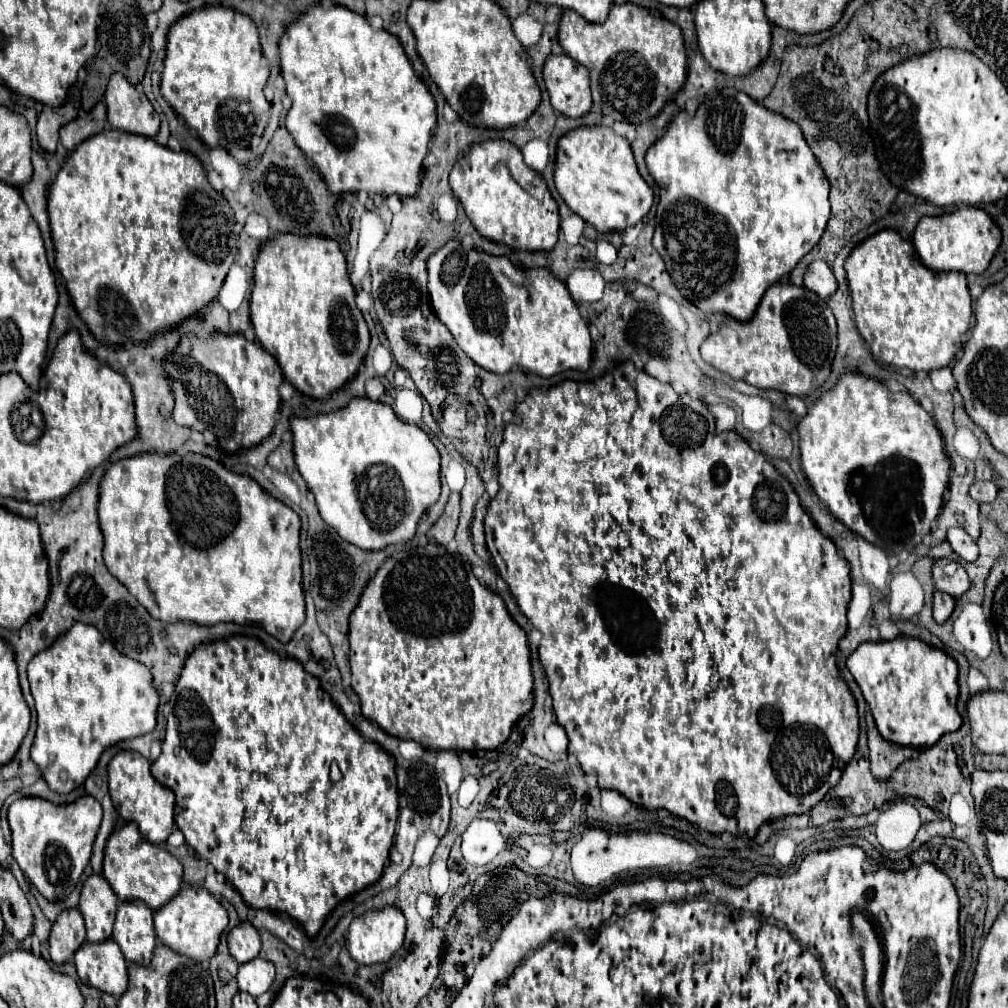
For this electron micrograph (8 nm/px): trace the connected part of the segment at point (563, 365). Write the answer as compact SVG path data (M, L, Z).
M452 239L428 259L428 291L438 319L450 329L462 351L482 369L508 373L518 367L542 377L568 369L586 371L592 361L592 339L588 323L578 311L566 285L546 269L516 269L508 257L494 257L476 249L464 249Z

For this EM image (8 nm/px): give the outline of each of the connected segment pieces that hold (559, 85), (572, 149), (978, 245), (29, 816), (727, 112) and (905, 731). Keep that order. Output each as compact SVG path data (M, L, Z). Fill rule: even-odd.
M550 55L544 63L550 103L566 117L582 117L592 107L590 73L568 55Z
M606 125L580 127L560 139L558 153L556 153L554 181L556 181L556 189L562 195L562 199L566 201L566 205L600 233L610 233L610 231L624 233L628 227L640 223L648 215L648 211L654 203L654 191L638 173L630 143L624 137L620 137L612 127L606 127Z
M960 207L940 217L922 217L916 225L912 245L928 269L982 273L1000 245L1000 227L992 217L976 207Z
M90 795L70 805L54 805L40 797L22 797L10 805L8 821L12 831L12 855L24 875L48 901L64 901L76 889L90 861L102 821L100 803Z
M716 89L712 91L698 107L696 115L690 117L686 111L680 111L674 121L668 125L668 131L648 149L646 153L646 165L656 183L660 185L660 201L658 201L658 213L656 213L656 231L654 231L654 249L662 255L668 273L672 277L672 283L678 287L678 291L694 303L704 315L710 313L722 313L738 321L750 321L766 293L766 289L774 283L778 283L784 275L788 275L796 263L820 241L824 227L830 217L830 203L828 203L828 179L816 161L814 153L810 151L808 143L804 141L804 135L800 127L794 125L794 121L784 119L782 115L770 113L764 105L750 99L746 93L738 89Z
M898 637L892 641L876 641L876 643L868 641L862 643L848 657L848 669L854 675L858 687L862 689L862 695L870 707L878 733L884 739L890 739L890 743L922 749L922 747L932 747L942 735L960 729L962 717L956 709L958 665L944 651L930 647L924 641L914 637Z

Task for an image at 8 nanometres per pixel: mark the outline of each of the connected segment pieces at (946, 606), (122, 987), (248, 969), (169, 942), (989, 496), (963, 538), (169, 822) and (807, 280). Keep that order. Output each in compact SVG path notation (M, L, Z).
M940 591L934 593L934 619L936 619L936 623L944 623L952 615L954 607L956 607L954 597L940 593Z
M114 939L102 943L86 941L76 951L74 965L80 981L102 993L120 997L128 987L128 967Z
M256 957L254 961L248 961L240 965L238 969L238 985L240 991L250 993L252 997L258 997L270 989L274 981L274 963L268 959Z
M186 887L154 913L154 927L162 945L194 961L206 961L214 957L220 943L220 935L228 927L228 913L206 889Z
M976 481L970 487L970 497L974 497L978 503L994 503L998 497L998 487L990 481Z
M950 529L948 531L948 541L952 545L952 549L964 559L964 561L976 561L978 559L978 545L976 541L964 531L964 529Z
M120 751L108 765L110 797L118 815L126 821L136 821L144 839L160 845L174 827L174 793L166 791L150 773L150 761L136 751Z
M826 261L810 263L804 275L804 287L818 293L822 299L830 299L830 295L834 295L834 291L838 289L834 273L830 271L830 265Z

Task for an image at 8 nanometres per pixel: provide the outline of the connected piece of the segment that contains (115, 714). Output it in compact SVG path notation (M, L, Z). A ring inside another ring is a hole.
M76 623L68 633L64 633L62 637L56 639L56 643L52 647L48 647L46 651L38 653L30 663L28 663L28 681L30 681L30 691L36 703L36 717L38 717L38 729L36 729L36 739L32 745L32 759L34 763L40 767L44 781L48 783L48 787L56 793L70 793L76 787L80 787L86 781L86 775L90 775L90 771L96 767L100 755L104 753L106 747L112 747L118 741L126 741L132 737L140 737L150 733L156 727L156 707L158 707L158 691L152 685L152 675L150 669L146 665L142 665L140 661L134 661L126 655L122 655L110 641L106 641L102 637L102 633L94 627L94 625L84 625L84 623Z

